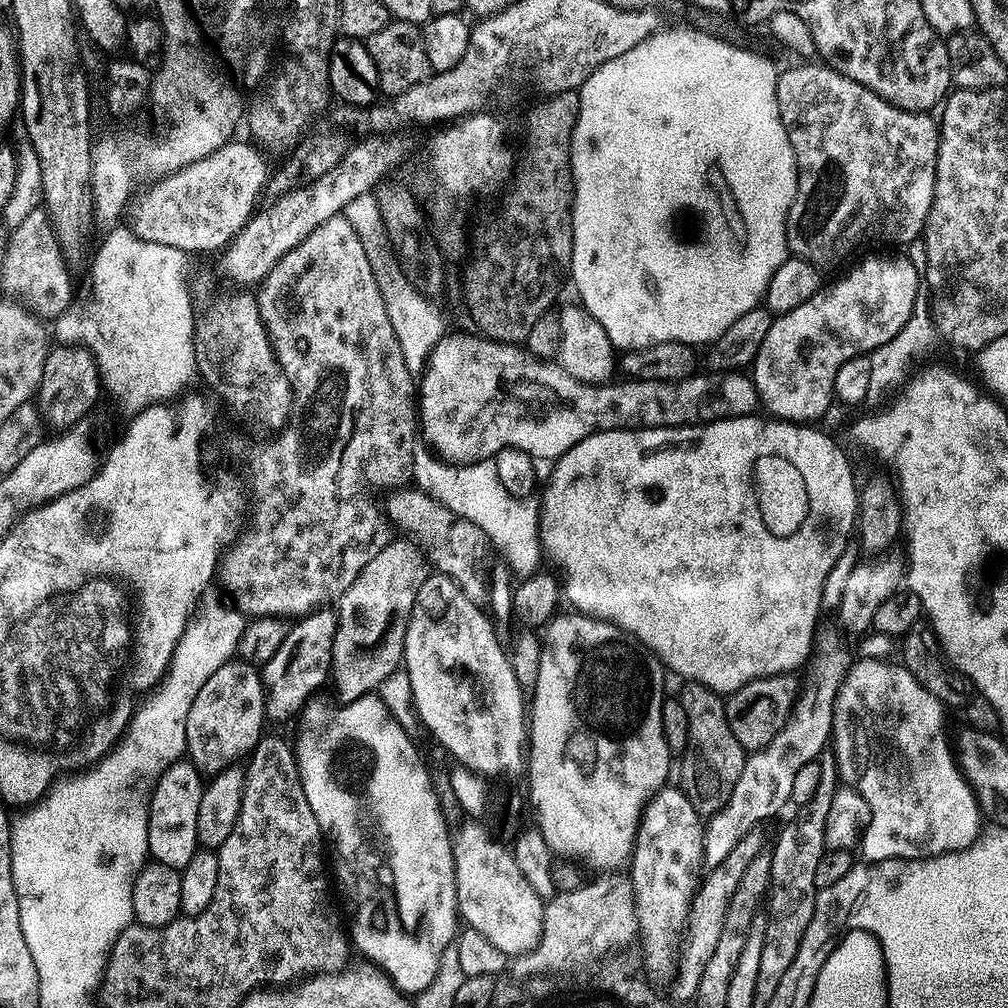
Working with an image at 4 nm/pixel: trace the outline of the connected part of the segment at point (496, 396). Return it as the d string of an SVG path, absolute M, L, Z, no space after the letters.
M450 334L441 336L436 344L435 351L429 357L418 386L418 432L423 443L440 459L453 463L475 464L477 460L491 460L503 450L503 448L517 448L526 454L530 454L537 462L555 462L560 459L566 450L570 450L582 438L586 438L595 432L606 430L626 430L627 428L687 428L694 424L712 424L716 420L729 420L739 416L750 416L757 411L756 406L761 403L761 397L756 392L756 386L752 383L751 375L740 370L725 370L722 372L705 371L705 376L693 374L684 380L674 382L646 382L645 380L621 379L621 384L609 382L606 384L584 384L578 378L566 374L566 370L559 363L540 361L536 356L531 356L523 347L515 344L502 344L495 340L476 336L450 337Z

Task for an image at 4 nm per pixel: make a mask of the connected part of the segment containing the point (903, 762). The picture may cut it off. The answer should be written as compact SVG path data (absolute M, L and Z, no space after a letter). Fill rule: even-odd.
M861 659L857 663L853 663L849 667L847 676L840 684L840 693L836 695L834 710L832 711L831 741L834 751L839 757L838 771L841 781L857 788L862 794L862 798L866 798L866 802L872 811L872 816L868 819L868 825L865 826L860 837L858 845L859 855L861 852L864 855L861 857L868 862L878 860L929 860L932 856L941 856L942 854L957 852L958 850L966 850L982 836L982 827L980 828L982 813L980 811L980 801L976 799L976 794L958 763L954 744L952 748L951 742L948 741L948 732L944 729L945 705L941 704L938 698L934 698L934 694L930 694L930 690L926 690L921 686L914 678L914 674L910 674L908 669L899 663L896 663L896 665L894 664L895 662L881 662L869 659Z

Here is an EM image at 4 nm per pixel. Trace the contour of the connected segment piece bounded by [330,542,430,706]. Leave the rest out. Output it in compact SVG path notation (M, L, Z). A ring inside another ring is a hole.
M405 543L404 552L386 550L382 554L374 554L371 562L366 562L366 570L354 578L350 590L346 590L338 601L335 614L337 616L336 638L332 647L331 683L336 683L336 696L341 705L354 703L356 700L375 693L390 674L401 667L404 658L406 630L410 622L410 614L414 610L414 602L418 598L418 590L422 590L422 582L430 575L430 566L422 551L416 544Z

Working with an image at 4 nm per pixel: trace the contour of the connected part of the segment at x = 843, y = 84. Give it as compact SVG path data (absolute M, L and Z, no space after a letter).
M796 62L793 68L779 73L776 78L776 93L778 94L778 114L782 118L782 126L786 126L786 134L790 138L790 146L794 150L796 159L796 173L798 186L796 197L788 211L786 222L786 238L788 251L797 260L810 262L821 270L832 268L840 264L859 244L867 240L881 240L884 244L912 244L924 235L924 227L928 222L930 206L934 202L934 182L936 181L936 167L938 166L938 150L940 149L940 126L927 112L912 112L899 108L889 100L884 100L874 94L866 86L846 78L838 70L829 68L823 62Z

